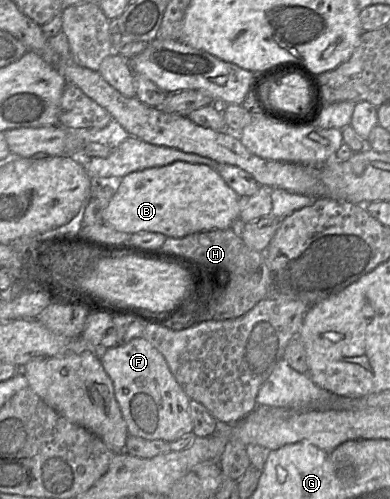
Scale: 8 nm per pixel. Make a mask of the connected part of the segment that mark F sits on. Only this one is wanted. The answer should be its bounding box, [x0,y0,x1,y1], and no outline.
[100,337,193,442]

